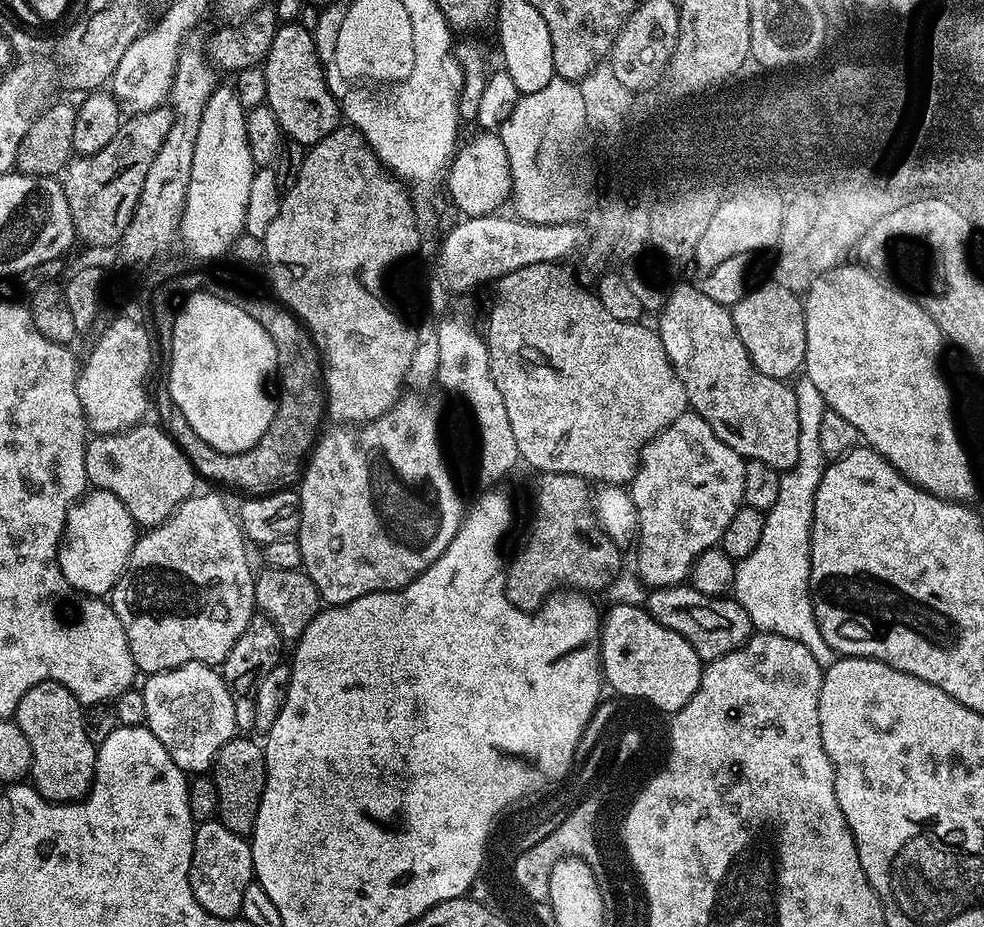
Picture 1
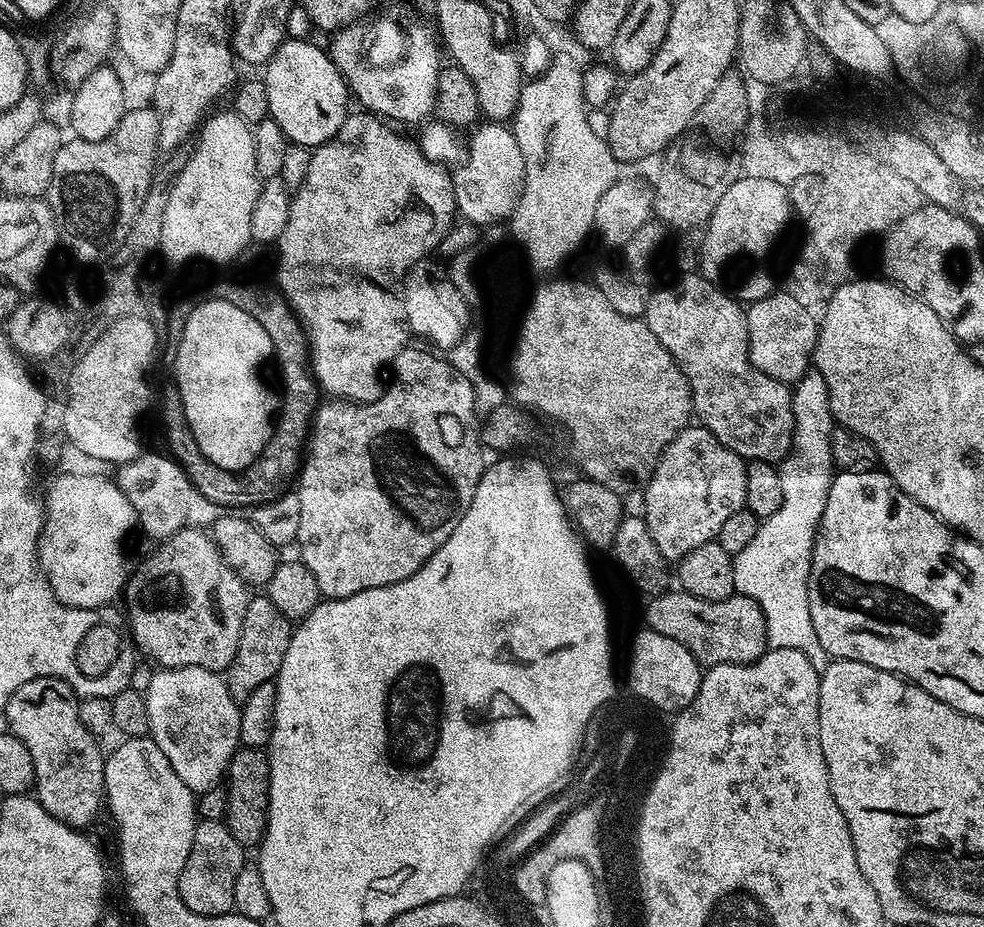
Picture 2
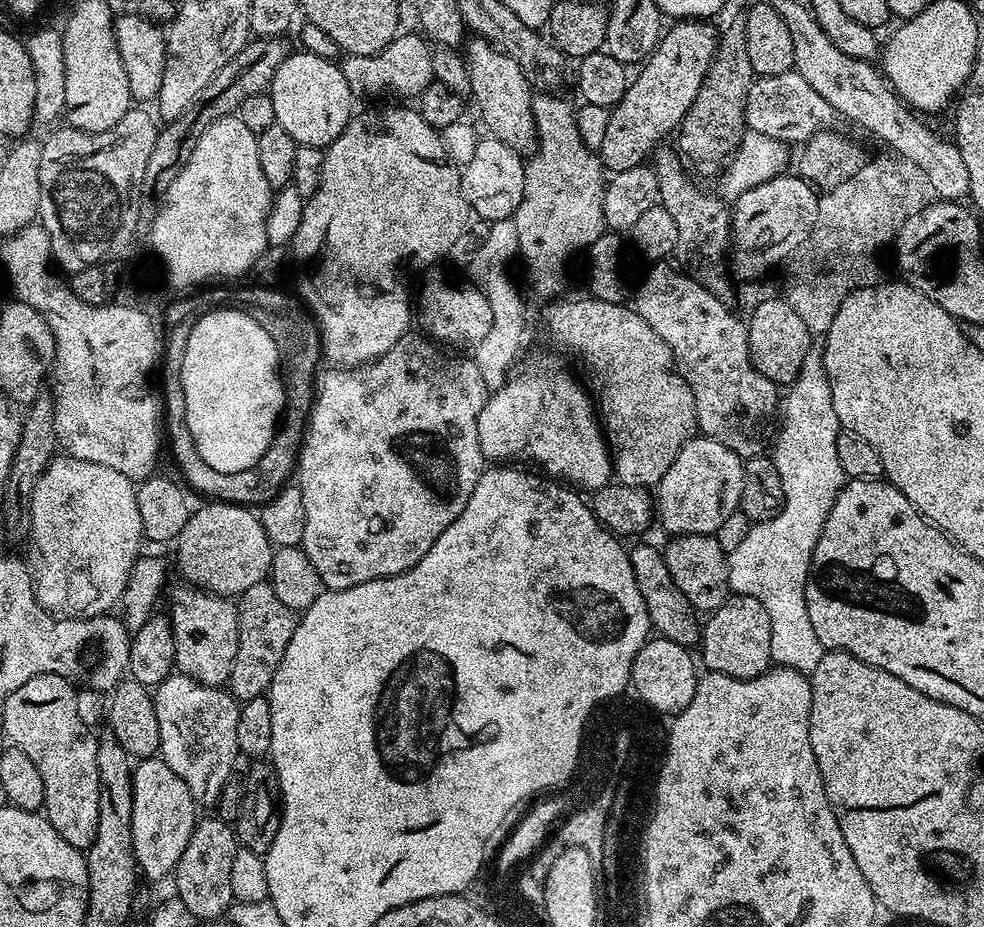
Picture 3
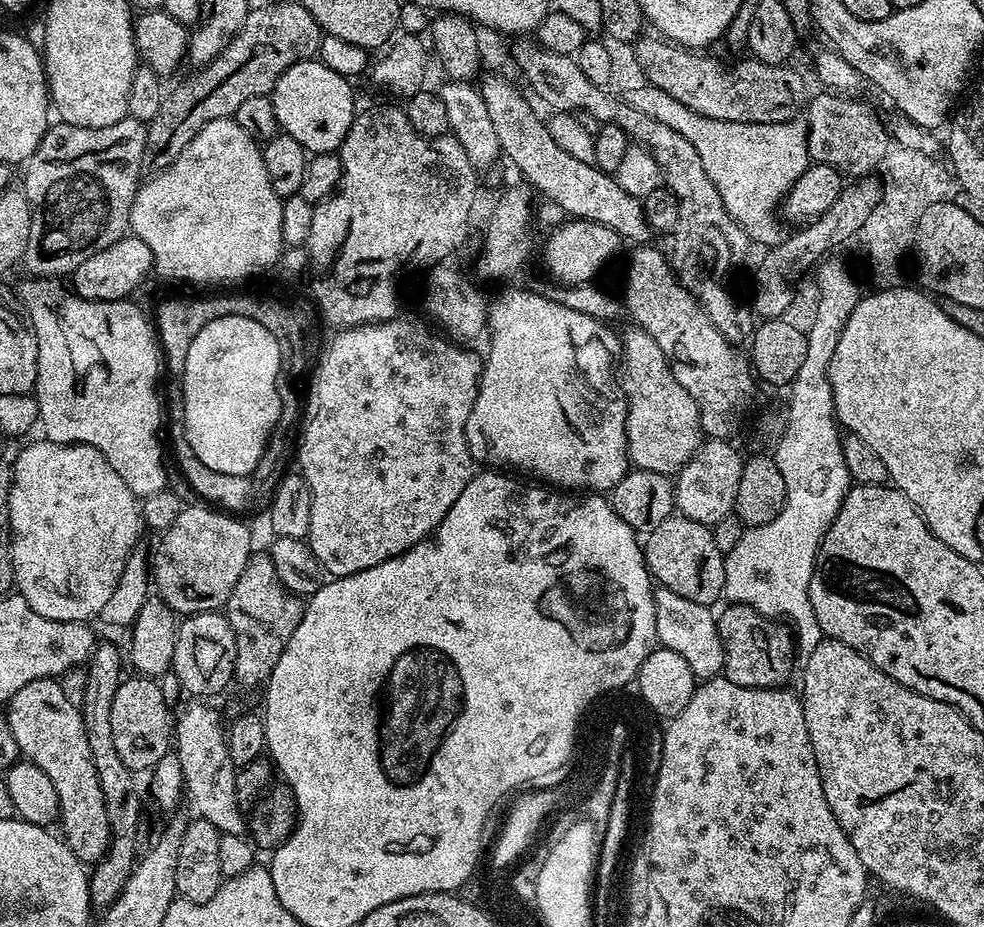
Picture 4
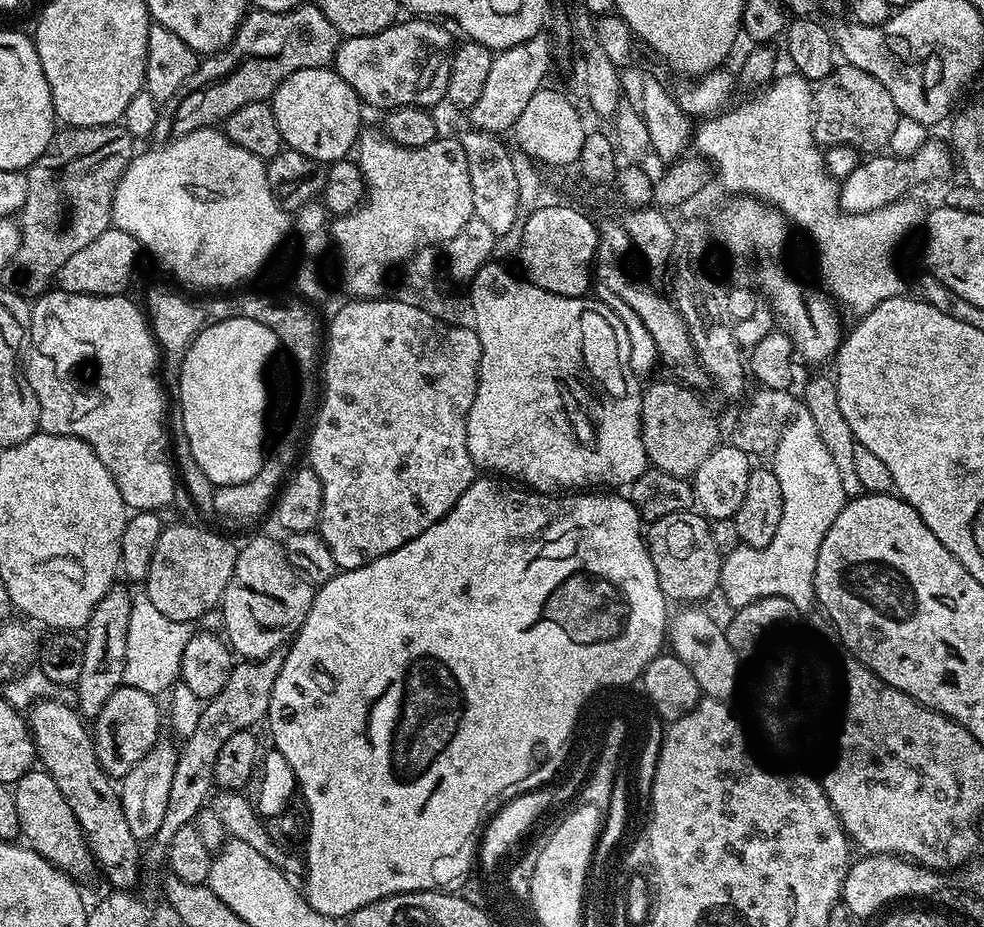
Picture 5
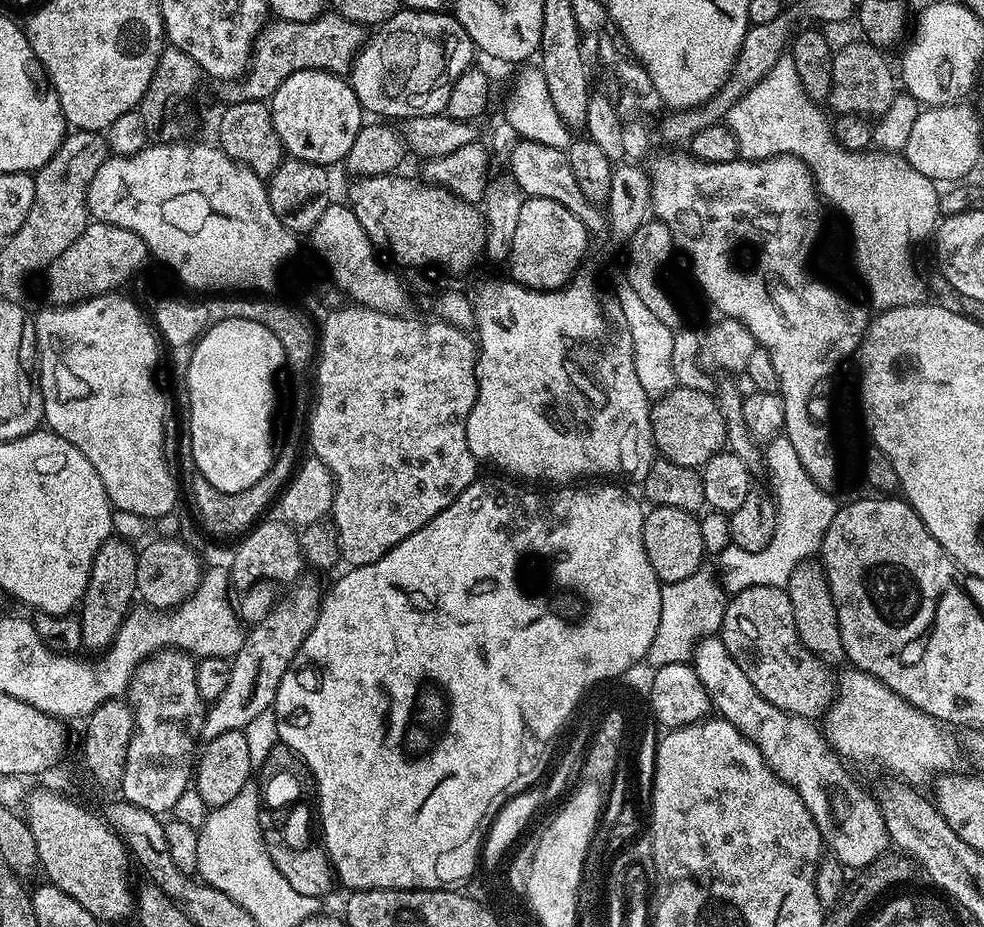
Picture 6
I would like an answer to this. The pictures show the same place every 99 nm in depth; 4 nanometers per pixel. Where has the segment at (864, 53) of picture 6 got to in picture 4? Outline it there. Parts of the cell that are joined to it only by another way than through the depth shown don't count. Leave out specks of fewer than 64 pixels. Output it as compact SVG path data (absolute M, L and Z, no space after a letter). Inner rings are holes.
M821 92L807 103L804 116L808 125L807 152L813 163L832 165L848 178L864 178L892 148L892 136L875 112L860 102L842 106L841 97Z

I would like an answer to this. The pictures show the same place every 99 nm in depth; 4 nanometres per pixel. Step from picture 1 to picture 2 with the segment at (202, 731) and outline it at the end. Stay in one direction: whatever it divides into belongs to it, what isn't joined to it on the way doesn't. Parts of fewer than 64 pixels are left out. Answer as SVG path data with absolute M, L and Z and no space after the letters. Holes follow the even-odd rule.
M204 667L160 668L152 675L149 688L144 693L144 701L146 714L150 714L150 738L158 750L166 754L166 762L174 766L174 774L186 782L193 794L217 787L225 779L224 771L229 771L232 755L241 747L240 704L230 694L227 681L219 673Z

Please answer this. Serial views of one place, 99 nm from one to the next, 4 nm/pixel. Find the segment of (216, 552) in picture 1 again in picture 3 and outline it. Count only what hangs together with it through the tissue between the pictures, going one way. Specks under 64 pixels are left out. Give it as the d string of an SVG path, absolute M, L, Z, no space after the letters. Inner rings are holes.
M183 586L172 592L172 623L175 667L189 678L207 687L227 685L228 676L238 654L237 605L231 599L203 592L200 588Z

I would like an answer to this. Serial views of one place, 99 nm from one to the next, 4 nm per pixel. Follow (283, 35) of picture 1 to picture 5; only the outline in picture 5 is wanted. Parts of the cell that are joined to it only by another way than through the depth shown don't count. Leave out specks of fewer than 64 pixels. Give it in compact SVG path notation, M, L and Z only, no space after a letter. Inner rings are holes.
M331 67L307 68L290 74L272 93L270 103L278 130L291 151L327 166L334 160L345 159L348 151L357 147L362 131L362 101Z

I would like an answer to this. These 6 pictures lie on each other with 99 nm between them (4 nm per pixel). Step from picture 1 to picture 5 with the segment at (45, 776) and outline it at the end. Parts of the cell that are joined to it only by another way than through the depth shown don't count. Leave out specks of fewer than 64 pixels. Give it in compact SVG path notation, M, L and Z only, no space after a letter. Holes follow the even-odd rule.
M41 698L27 713L26 719L32 729L32 741L36 743L38 764L43 771L58 782L66 806L74 810L74 818L84 832L98 868L108 875L111 887L116 890L132 890L140 880L141 841L130 834L126 814L122 814L122 802L113 777L98 762L89 725L71 703L63 704L53 698Z

